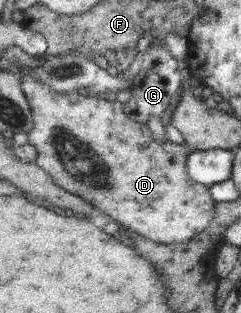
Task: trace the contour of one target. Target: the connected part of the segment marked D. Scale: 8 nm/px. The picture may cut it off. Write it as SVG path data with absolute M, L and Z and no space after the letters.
M30 74L22 76L22 87L34 114L34 127L28 134L28 142L37 148L38 159L36 163L41 166L41 168L44 168L61 188L90 202L93 206L96 206L101 213L119 221L125 228L160 243L189 242L193 237L196 237L199 233L207 230L209 225L212 224L213 217L216 216L217 202L213 198L212 192L207 185L201 184L190 177L190 174L188 173L188 158L192 149L187 146L185 142L175 144L168 140L162 142L153 138L153 134L151 134L151 130L149 130L147 125L132 119L124 110L125 104L117 99L114 101L106 100L102 95L94 95L91 93L85 97L77 93L77 91L57 92L48 84L39 82L34 76L30 76Z

